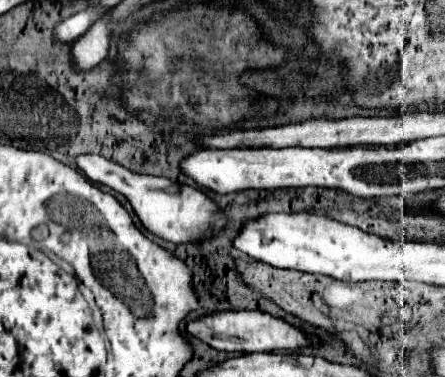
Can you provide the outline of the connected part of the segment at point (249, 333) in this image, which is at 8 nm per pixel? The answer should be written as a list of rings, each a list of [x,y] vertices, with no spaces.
[[[217,311],[201,319],[189,321],[185,331],[187,335],[201,339],[213,349],[229,351],[229,353],[231,351],[255,353],[255,351],[275,351],[275,349],[299,349],[299,347],[315,343],[315,339],[303,335],[289,323],[261,311]]]

